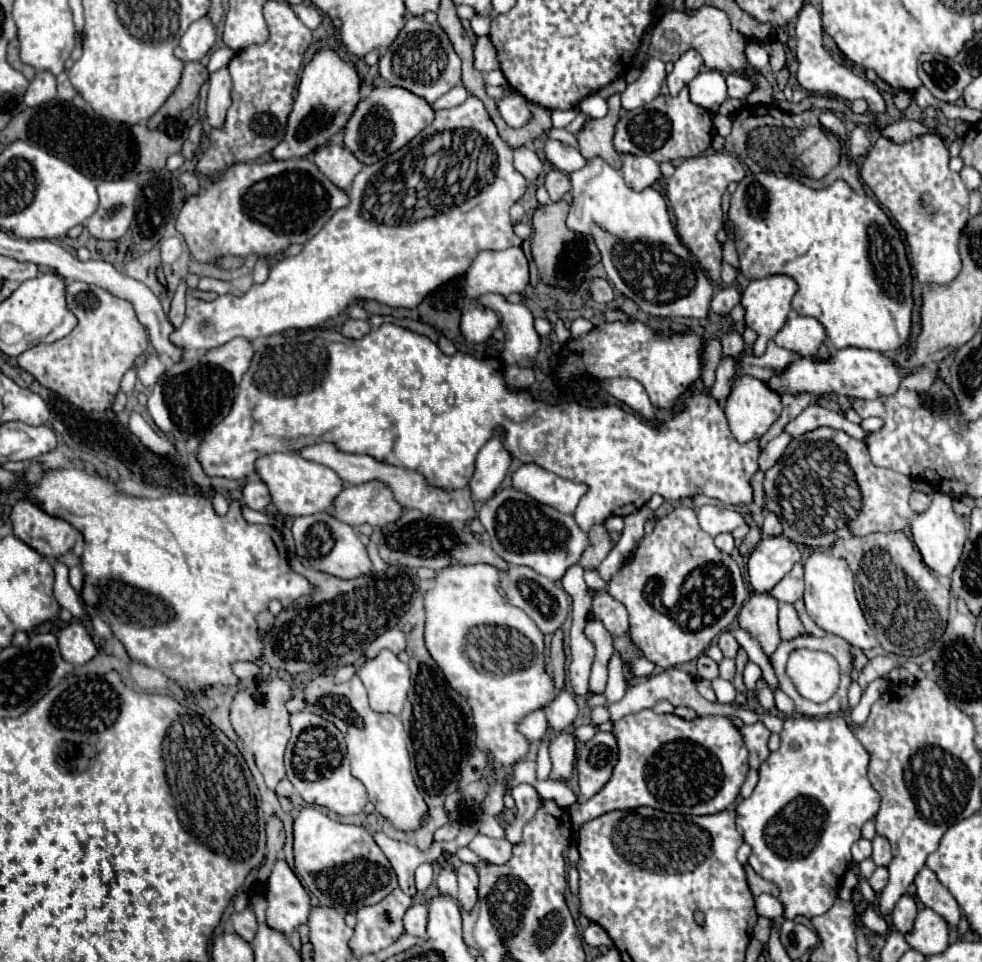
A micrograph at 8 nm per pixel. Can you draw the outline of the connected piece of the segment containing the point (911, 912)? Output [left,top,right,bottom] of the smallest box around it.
[891,895,917,933]

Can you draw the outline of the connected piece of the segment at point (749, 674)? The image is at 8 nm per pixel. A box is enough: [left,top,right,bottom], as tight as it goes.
[743,663,761,693]

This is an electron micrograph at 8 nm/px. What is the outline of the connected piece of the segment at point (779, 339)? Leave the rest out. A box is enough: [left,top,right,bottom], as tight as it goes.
[775,313,825,357]

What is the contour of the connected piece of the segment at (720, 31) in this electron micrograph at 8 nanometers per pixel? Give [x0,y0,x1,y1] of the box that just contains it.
[647,7,773,105]

